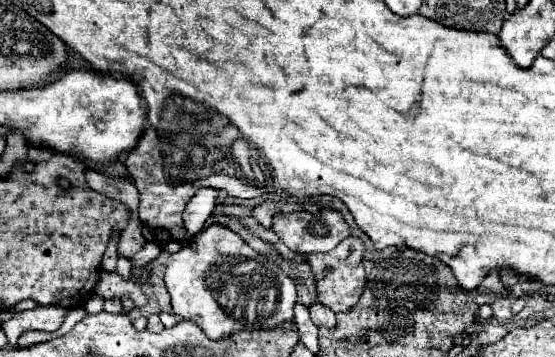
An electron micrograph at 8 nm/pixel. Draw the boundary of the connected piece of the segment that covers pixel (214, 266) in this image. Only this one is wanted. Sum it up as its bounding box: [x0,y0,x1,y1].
[157,223,297,339]

